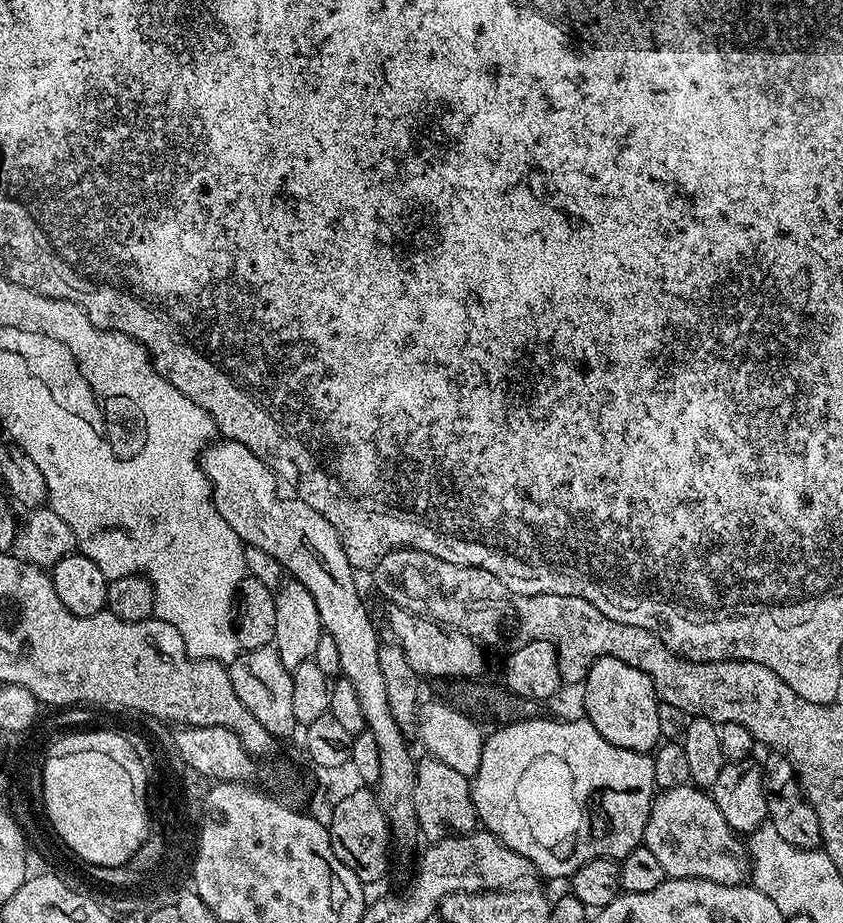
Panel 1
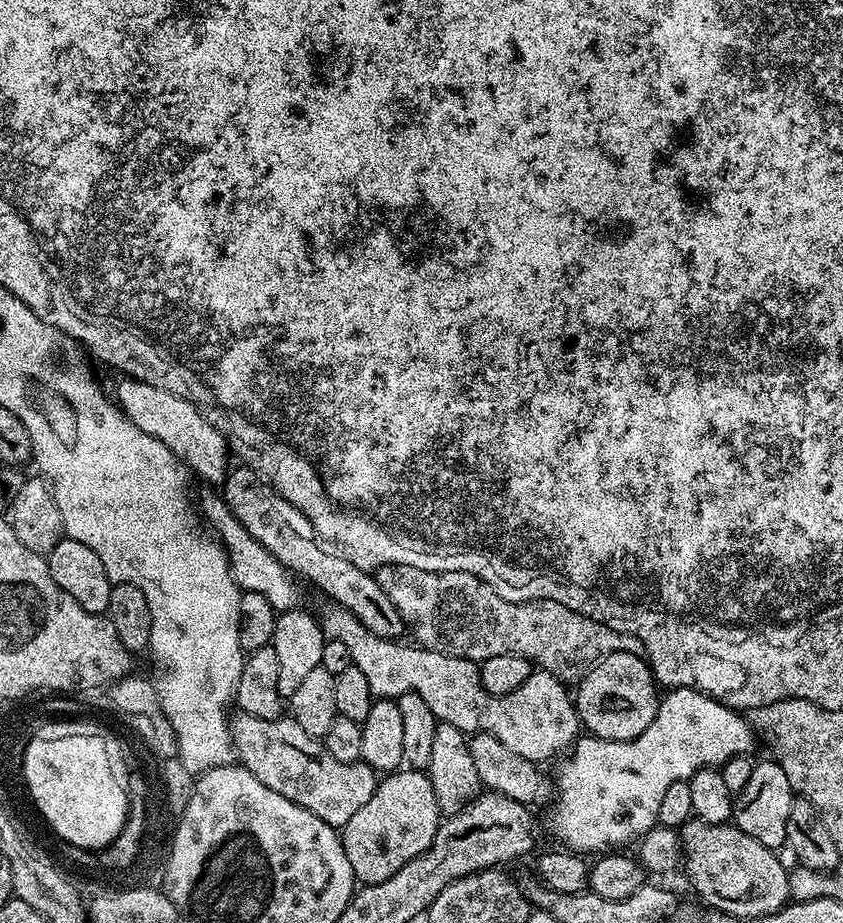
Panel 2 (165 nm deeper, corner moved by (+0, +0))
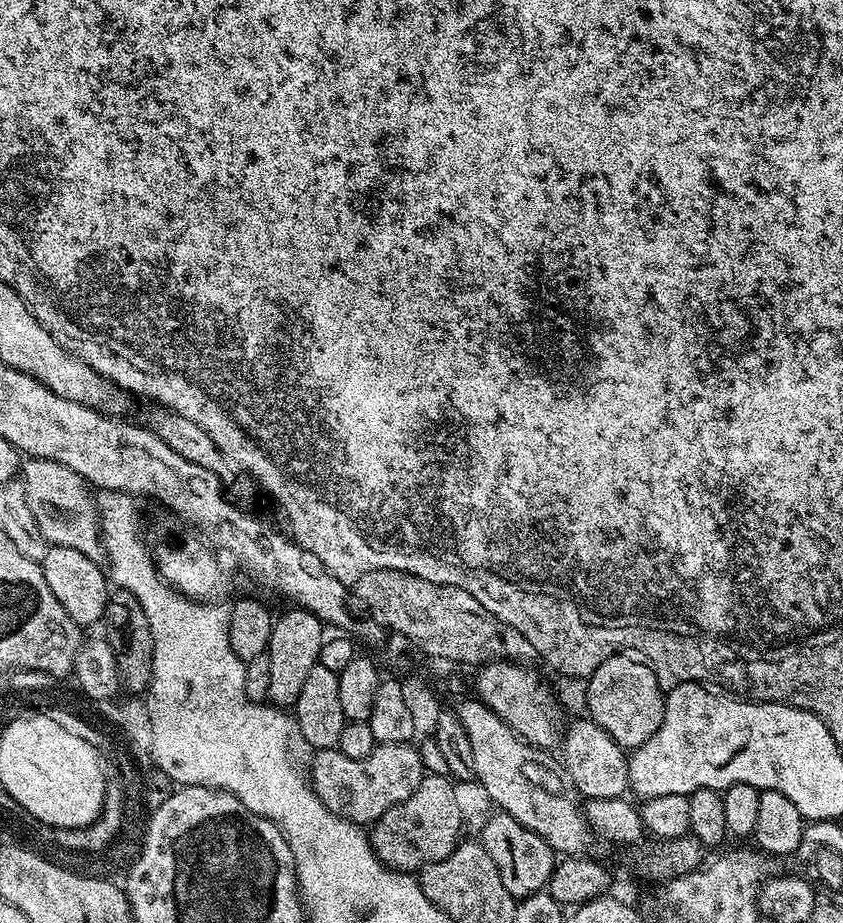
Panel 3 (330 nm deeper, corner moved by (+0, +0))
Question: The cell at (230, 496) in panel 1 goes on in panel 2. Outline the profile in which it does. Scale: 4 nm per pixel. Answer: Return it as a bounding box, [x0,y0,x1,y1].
[114,378,230,486]

